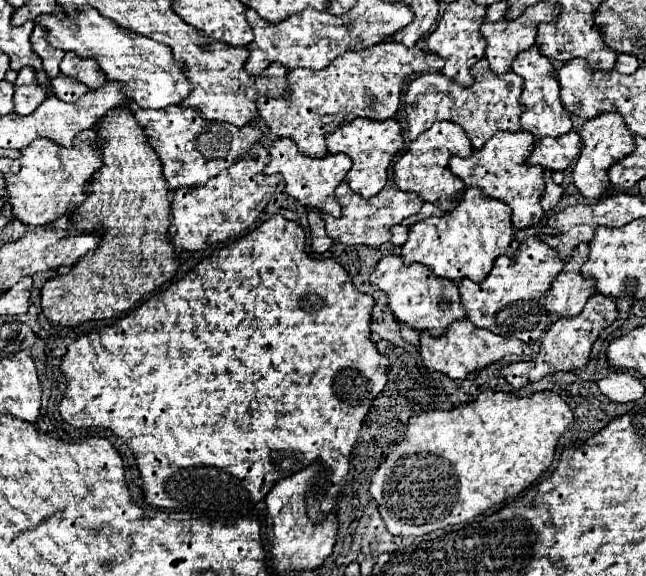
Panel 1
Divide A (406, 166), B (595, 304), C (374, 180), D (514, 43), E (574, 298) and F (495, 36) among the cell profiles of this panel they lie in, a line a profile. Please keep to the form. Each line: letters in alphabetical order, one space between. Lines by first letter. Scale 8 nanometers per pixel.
A
B
C
D F
E

